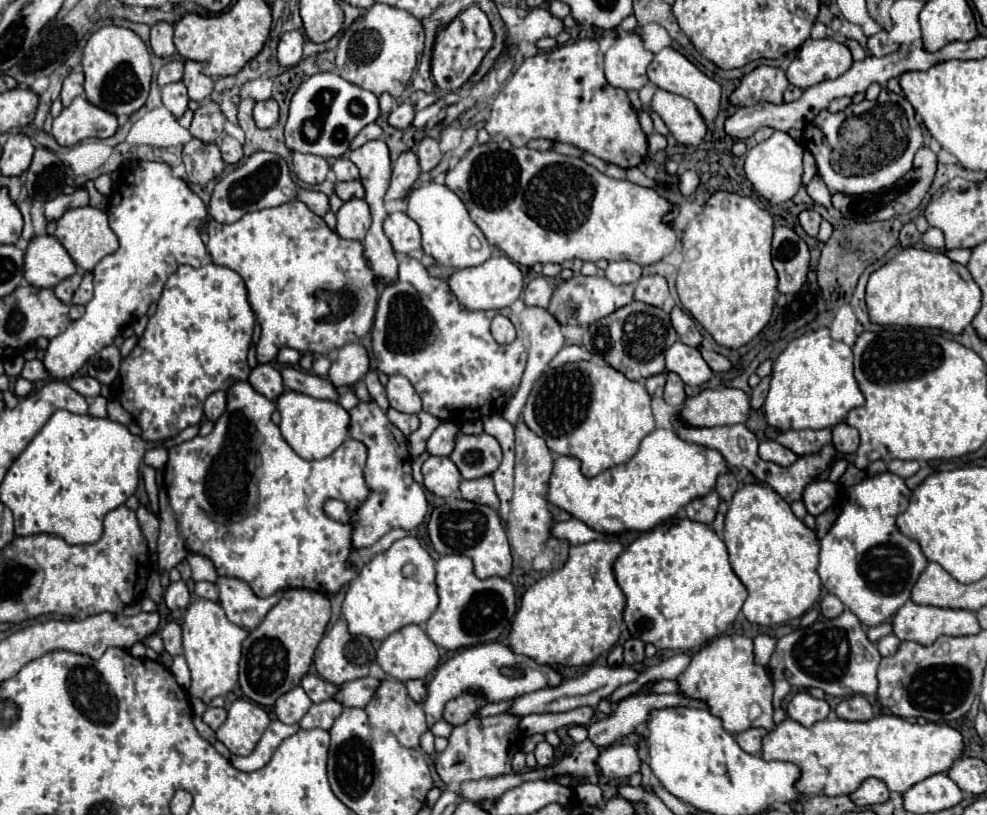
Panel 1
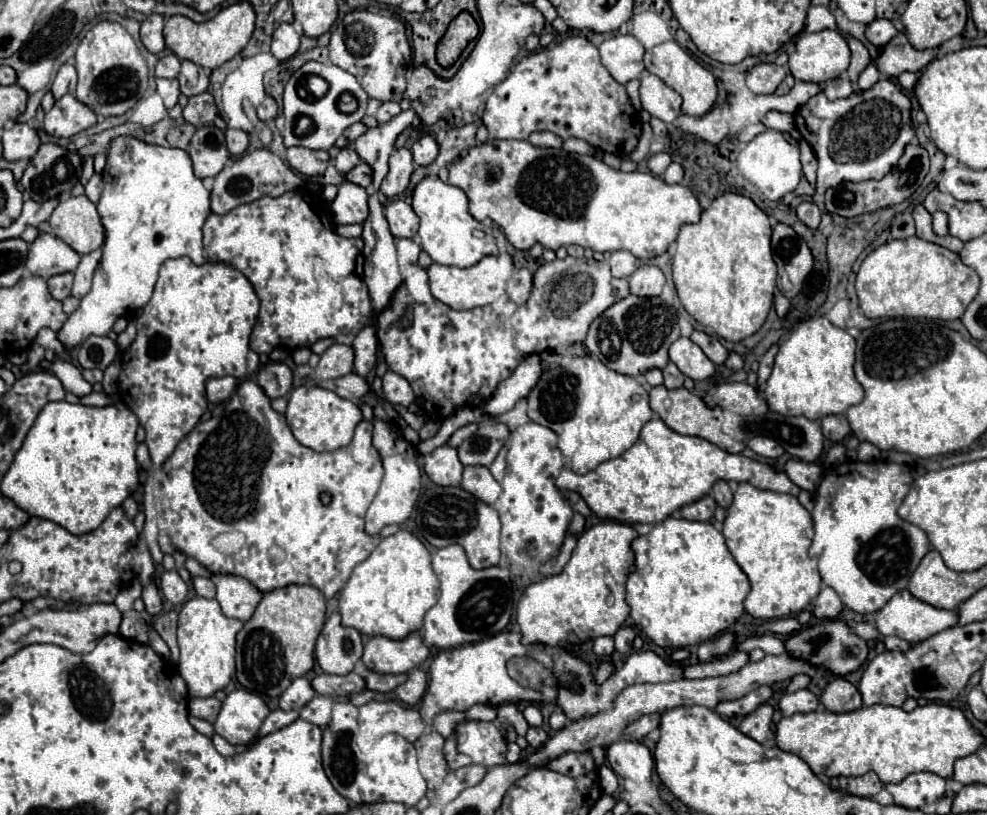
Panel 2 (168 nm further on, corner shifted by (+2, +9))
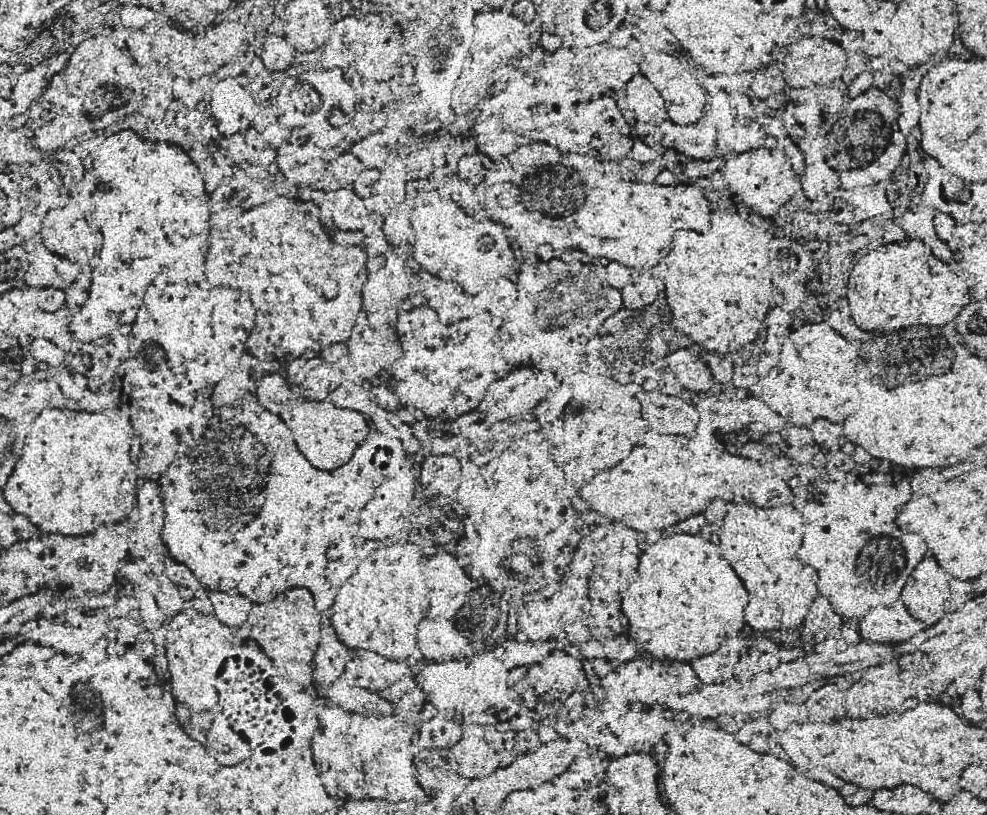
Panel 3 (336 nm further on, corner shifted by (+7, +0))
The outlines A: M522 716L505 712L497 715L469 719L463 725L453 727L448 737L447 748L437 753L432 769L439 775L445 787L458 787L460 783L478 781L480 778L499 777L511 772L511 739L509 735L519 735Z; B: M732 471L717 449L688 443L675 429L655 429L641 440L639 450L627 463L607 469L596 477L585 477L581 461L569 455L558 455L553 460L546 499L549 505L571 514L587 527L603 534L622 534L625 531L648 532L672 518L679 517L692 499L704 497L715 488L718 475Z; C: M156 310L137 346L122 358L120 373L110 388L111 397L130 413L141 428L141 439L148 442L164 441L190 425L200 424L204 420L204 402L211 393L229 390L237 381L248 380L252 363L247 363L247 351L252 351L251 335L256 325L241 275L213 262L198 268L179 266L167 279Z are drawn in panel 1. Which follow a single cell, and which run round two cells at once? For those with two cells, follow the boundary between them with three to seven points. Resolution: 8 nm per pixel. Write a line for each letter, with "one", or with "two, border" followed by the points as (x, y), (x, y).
A: one
B: one
C: one

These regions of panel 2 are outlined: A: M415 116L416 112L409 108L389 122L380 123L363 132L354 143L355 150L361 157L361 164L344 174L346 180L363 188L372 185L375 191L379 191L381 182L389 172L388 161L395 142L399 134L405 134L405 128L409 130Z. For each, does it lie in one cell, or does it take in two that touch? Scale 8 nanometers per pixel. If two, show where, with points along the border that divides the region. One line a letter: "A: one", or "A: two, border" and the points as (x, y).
A: two, border (361, 161), (363, 160), (372, 170), (372, 184)

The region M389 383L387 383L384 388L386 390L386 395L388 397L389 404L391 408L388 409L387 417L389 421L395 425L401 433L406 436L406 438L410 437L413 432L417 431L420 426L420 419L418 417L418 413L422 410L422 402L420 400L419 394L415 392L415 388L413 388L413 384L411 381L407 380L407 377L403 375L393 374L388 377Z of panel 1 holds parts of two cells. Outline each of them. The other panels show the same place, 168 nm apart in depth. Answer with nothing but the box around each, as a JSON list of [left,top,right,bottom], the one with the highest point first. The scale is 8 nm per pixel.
[[384,374,422,414],[387,409,420,438]]

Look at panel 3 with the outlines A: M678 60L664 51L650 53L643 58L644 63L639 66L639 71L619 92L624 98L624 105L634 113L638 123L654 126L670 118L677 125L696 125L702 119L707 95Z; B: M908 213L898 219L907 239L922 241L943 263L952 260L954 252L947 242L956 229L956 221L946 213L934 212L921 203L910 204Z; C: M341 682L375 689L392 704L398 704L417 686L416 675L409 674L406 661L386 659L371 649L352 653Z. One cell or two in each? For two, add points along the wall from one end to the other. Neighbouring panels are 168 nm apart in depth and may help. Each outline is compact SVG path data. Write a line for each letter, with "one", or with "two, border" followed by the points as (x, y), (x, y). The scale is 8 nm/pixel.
A: two, border (639, 69), (662, 97), (667, 108), (668, 117)
B: two, border (935, 212), (932, 216), (933, 229), (937, 236), (946, 242)
C: two, border (409, 675), (402, 676), (390, 686), (378, 691)

